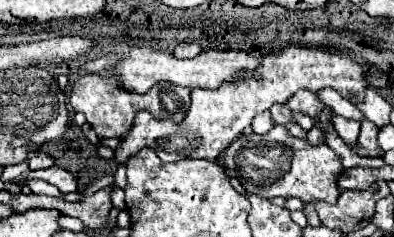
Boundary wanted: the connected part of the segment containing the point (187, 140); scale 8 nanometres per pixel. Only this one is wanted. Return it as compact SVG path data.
M288 44L282 50L268 52L260 56L260 66L254 76L248 80L238 80L236 84L222 84L218 90L208 92L202 88L192 90L192 104L186 118L180 124L174 122L158 122L148 112L140 112L134 118L134 124L122 144L116 148L116 164L124 164L130 156L140 152L144 146L156 150L162 162L178 162L184 158L202 158L216 160L238 136L250 126L252 118L272 104L284 104L290 96L294 96L300 88L318 92L322 88L334 88L346 100L364 100L364 92L368 88L366 70L352 58L340 56L320 48L302 48L296 44Z

